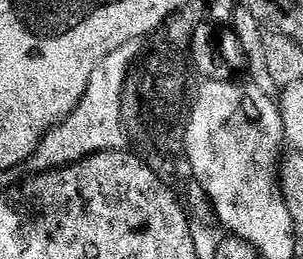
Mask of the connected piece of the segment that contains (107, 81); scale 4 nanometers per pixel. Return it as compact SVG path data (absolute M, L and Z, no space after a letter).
M133 44L119 46L119 50L111 50L107 58L91 74L85 93L81 95L77 105L69 111L68 116L58 120L42 136L27 161L30 173L48 172L51 168L66 168L85 156L93 156L96 152L115 152L126 147L125 127L121 121L121 87L130 64L135 59Z

